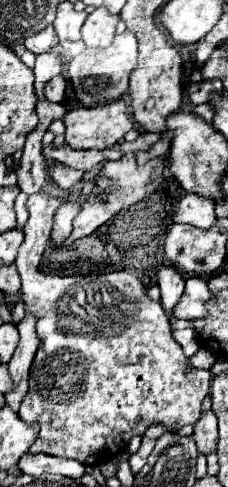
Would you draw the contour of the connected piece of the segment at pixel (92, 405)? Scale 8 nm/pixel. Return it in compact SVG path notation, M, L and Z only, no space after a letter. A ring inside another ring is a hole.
M42 192L32 194L26 202L28 208L28 222L24 224L24 242L20 246L16 264L18 264L18 272L22 278L22 302L26 312L30 312L32 316L38 316L38 324L36 324L36 332L40 338L40 346L38 352L34 356L34 364L30 370L30 390L20 406L20 420L24 420L26 424L38 424L40 432L36 442L30 446L30 454L48 454L48 456L60 456L60 458L72 458L78 460L84 466L92 466L92 464L102 464L112 460L114 456L122 454L122 450L128 446L132 436L144 436L146 428L152 424L164 424L164 428L170 430L180 430L186 424L196 424L198 416L200 416L200 406L202 400L210 394L210 370L196 370L196 368L186 368L186 356L180 348L180 344L172 338L172 328L170 328L170 320L166 320L166 312L162 308L160 302L154 302L146 296L146 290L142 286L142 282L128 274L128 272L108 272L108 274L98 274L98 276L52 276L52 274L40 274L39 265L43 253L47 249L50 240L50 220L54 218L54 212L58 210L58 204L62 204L58 198L46 196Z

